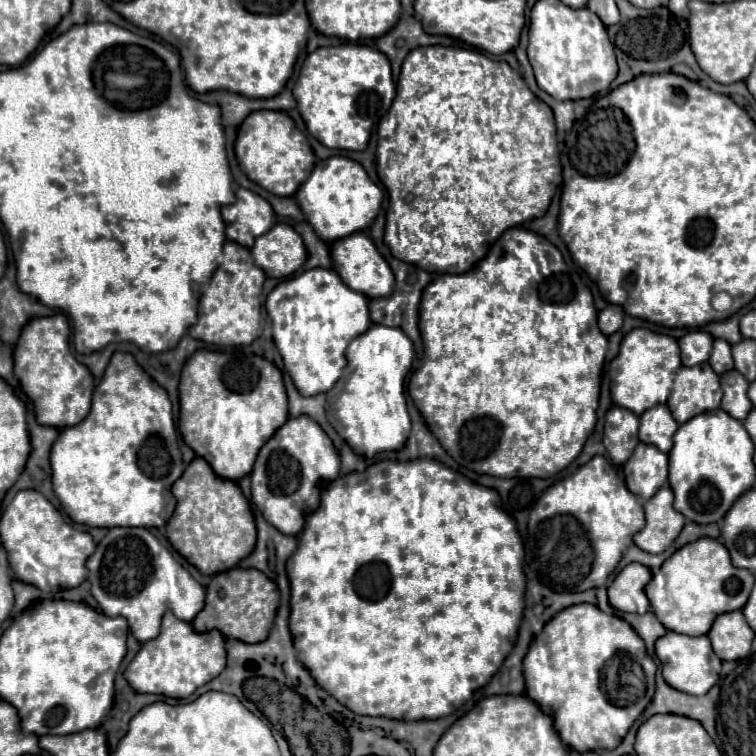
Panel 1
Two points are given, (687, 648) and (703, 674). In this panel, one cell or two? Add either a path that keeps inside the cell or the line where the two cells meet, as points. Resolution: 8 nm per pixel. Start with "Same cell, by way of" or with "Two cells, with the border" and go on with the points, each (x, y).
Same cell, by way of (691, 662)

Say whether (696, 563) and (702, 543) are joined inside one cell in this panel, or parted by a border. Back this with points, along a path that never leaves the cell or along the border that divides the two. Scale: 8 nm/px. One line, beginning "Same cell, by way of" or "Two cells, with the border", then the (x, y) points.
Same cell, by way of (699, 555)

